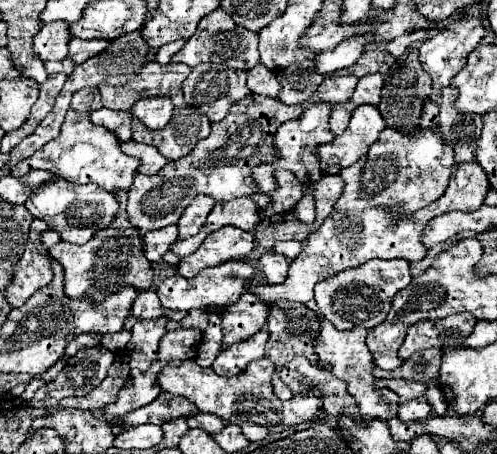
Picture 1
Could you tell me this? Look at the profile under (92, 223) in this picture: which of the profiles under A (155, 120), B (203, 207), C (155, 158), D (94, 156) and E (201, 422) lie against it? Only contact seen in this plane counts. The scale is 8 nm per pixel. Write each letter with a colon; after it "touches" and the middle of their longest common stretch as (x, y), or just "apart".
A: apart
B: apart
C: apart
D: touches (84, 184)
E: apart

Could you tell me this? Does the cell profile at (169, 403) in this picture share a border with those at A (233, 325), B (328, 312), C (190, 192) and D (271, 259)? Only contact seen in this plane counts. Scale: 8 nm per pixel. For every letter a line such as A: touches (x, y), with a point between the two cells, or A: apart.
A: apart
B: apart
C: apart
D: apart

